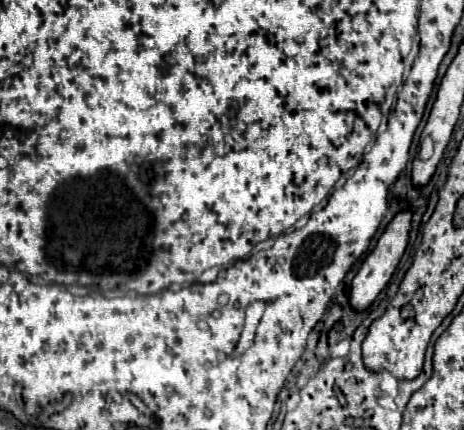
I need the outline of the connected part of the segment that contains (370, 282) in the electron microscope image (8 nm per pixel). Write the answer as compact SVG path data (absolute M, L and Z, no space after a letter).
M409 210L399 212L399 214L391 220L391 224L387 226L387 230L381 234L381 238L379 238L375 250L363 260L359 272L355 274L355 278L353 278L353 282L351 282L349 304L351 304L353 310L357 310L357 312L367 310L367 308L373 304L373 300L379 296L379 292L387 286L389 278L393 276L393 272L395 272L395 268L397 268L397 264L399 264L403 252L405 252L405 246L407 246L407 240L409 240L409 228L411 228L411 212L409 212Z

